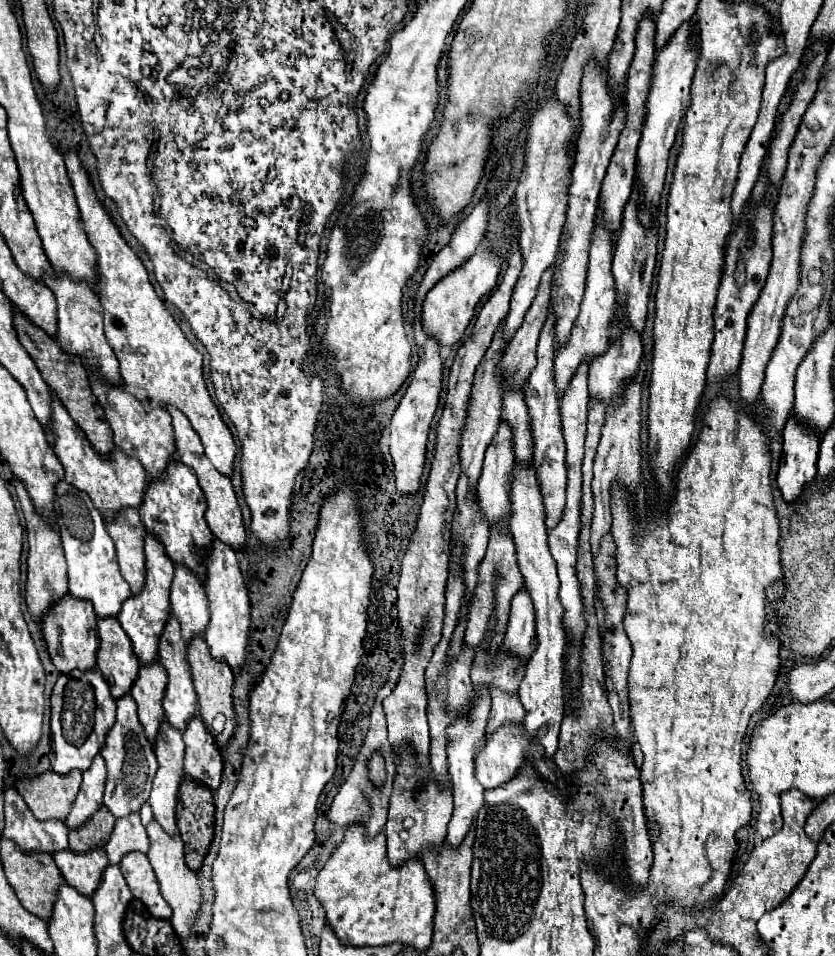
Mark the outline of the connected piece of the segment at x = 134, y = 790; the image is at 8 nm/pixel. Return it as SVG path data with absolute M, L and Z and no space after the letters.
M130 694L118 698L116 722L108 730L106 742L100 750L100 754L108 766L104 804L116 818L122 818L130 812L138 812L150 794L150 780L154 778L154 772L156 772L156 756L154 756L152 744L148 744L148 738L138 720L138 714L136 714L136 702Z

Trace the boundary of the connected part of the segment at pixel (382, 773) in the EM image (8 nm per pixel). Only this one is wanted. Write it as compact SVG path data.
M374 752L370 762L368 762L368 778L374 788L382 788L386 782L386 766L384 766L384 756L380 752Z

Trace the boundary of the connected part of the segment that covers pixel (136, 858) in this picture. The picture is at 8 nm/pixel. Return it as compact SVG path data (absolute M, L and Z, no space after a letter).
M142 852L126 854L120 862L120 870L122 870L126 884L132 890L134 898L142 900L152 916L158 916L158 918L172 916L170 906L166 904L166 900L160 894L154 870L150 868L150 860L146 854L142 854Z

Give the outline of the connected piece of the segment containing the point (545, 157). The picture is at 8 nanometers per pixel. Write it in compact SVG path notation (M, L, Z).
M550 98L546 106L540 108L528 124L524 156L526 164L522 168L522 176L516 188L516 218L520 224L518 244L524 264L510 300L510 310L502 322L502 336L506 344L520 328L524 314L536 296L540 278L544 270L554 262L558 250L562 220L566 216L566 184L570 182L570 168L566 168L566 156L562 156L562 144L566 144L566 136L570 136L570 124L566 124L566 116L562 116L562 108L558 108L558 102Z

